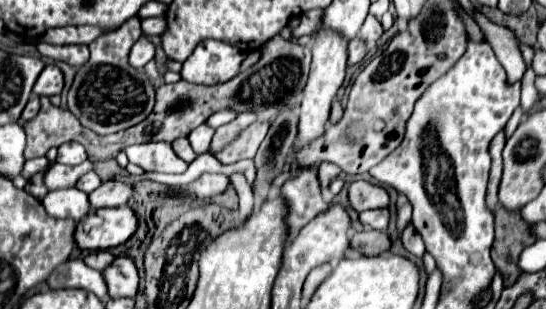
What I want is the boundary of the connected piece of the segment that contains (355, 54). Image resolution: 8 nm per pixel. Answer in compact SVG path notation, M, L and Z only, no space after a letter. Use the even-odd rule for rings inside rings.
M359 36L353 38L353 40L349 42L349 64L357 64L357 62L361 62L361 60L367 56L367 52L369 52L367 42L361 42Z

